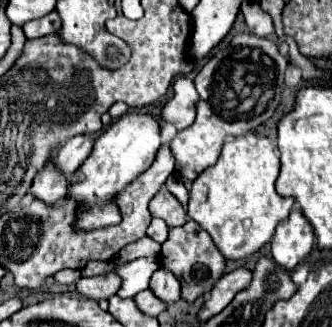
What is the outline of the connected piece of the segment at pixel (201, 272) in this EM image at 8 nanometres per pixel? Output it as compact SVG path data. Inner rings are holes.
M187 221L181 227L169 229L169 237L161 245L159 261L161 261L161 267L175 273L175 277L181 283L181 299L185 299L187 303L193 303L197 297L209 293L225 273L223 255L215 249L215 245L211 243L211 237L195 221Z

